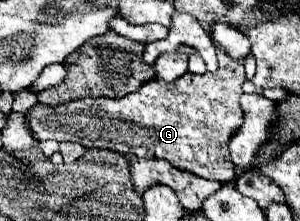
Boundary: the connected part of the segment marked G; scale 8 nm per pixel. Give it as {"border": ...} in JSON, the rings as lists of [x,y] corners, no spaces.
{"border":[[[218,51],[218,65],[214,73],[186,73],[172,83],[156,77],[122,99],[86,97],[54,107],[36,103],[24,115],[26,125],[38,141],[74,141],[84,147],[104,147],[142,159],[166,159],[202,179],[228,183],[234,179],[228,139],[242,125],[238,99],[246,73],[242,63],[234,63],[222,51]]]}

